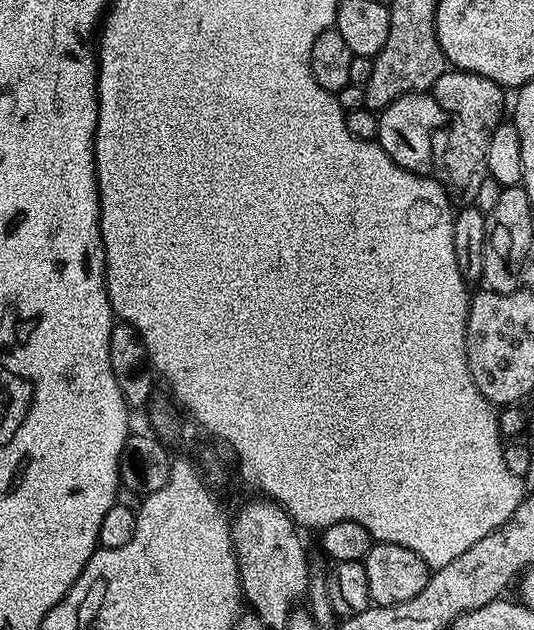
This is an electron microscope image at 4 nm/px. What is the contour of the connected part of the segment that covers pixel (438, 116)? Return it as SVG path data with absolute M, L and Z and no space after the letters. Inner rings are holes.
M432 92L408 93L387 108L380 110L379 131L377 132L377 144L399 167L403 167L412 173L429 175L434 172L433 160L438 160L438 145L433 136L444 130L447 125L446 113L436 102Z

